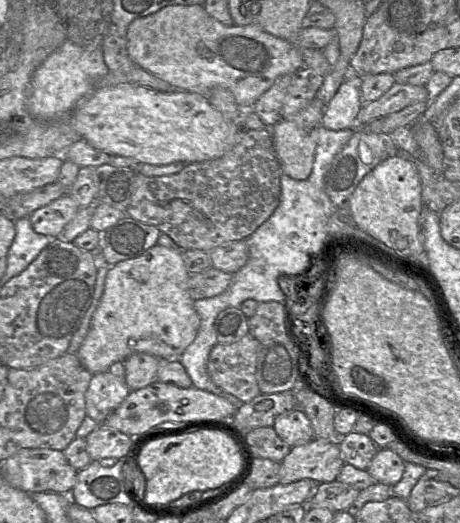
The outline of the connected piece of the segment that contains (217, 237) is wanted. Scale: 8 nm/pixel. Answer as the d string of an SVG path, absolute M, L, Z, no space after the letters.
M271 128L241 130L234 146L217 159L187 163L180 172L172 175L147 177L137 172L126 215L155 226L168 235L181 251L210 252L226 242L245 240L272 215L280 201L280 174Z

